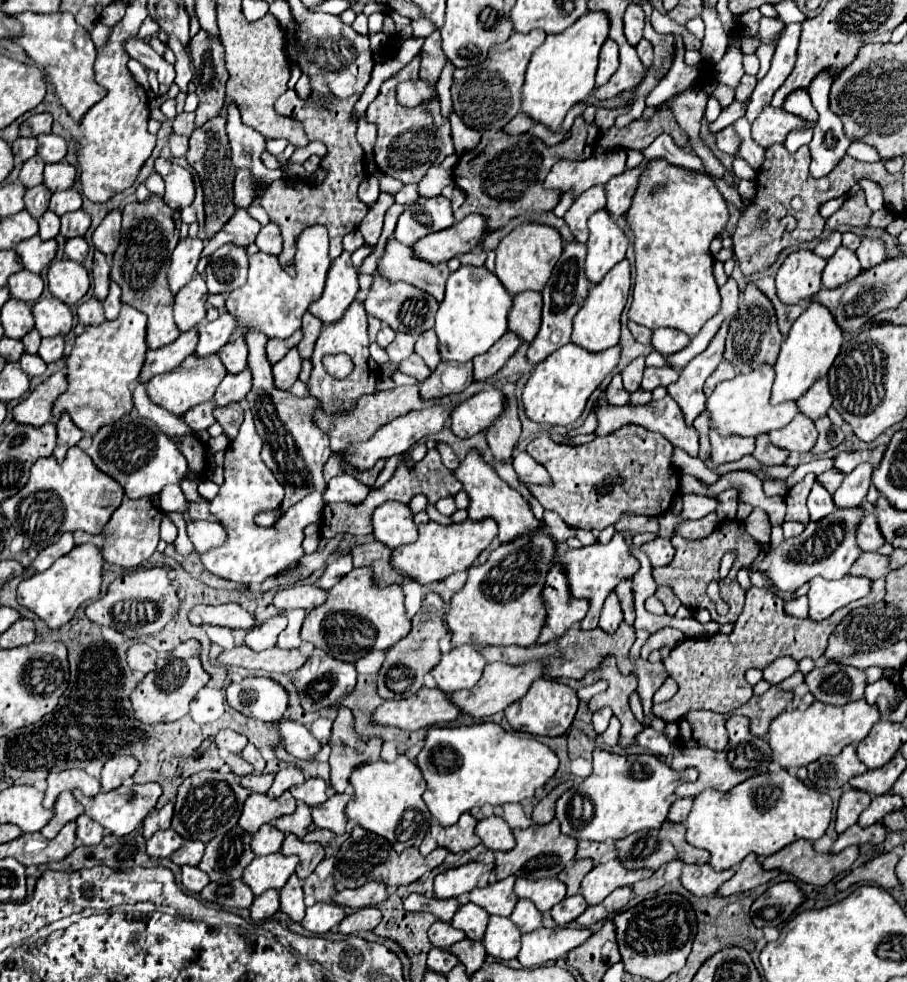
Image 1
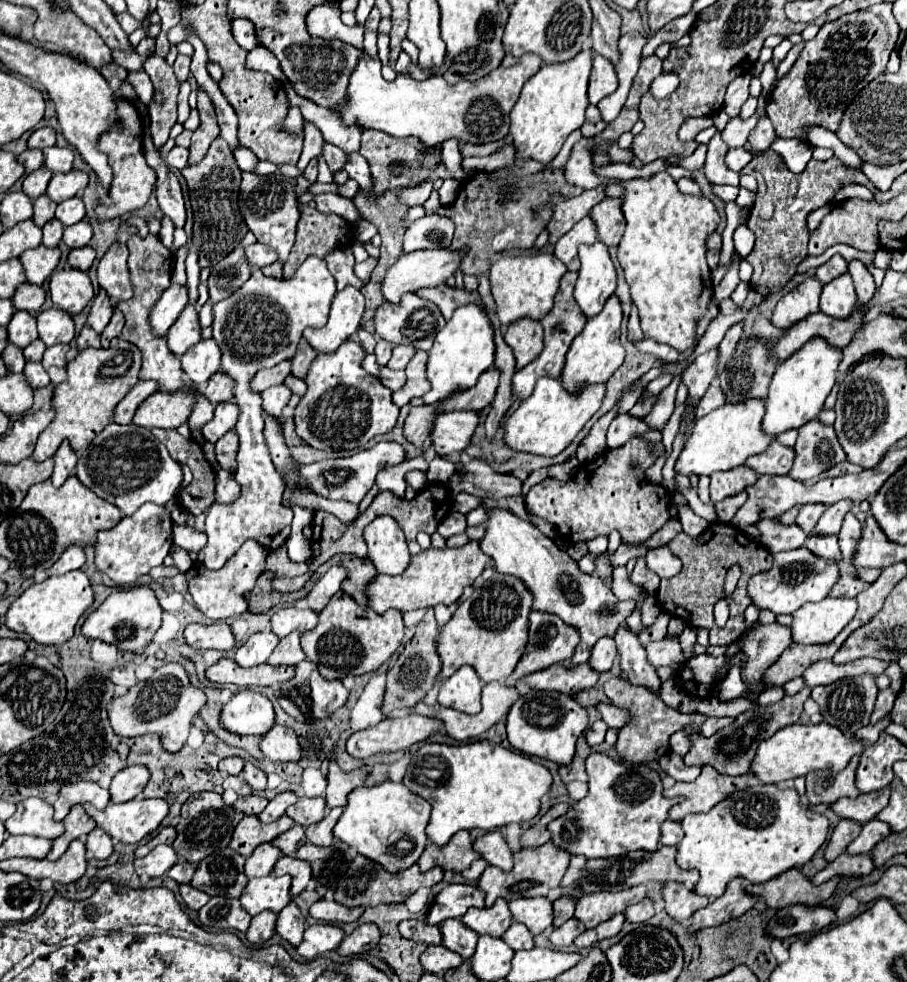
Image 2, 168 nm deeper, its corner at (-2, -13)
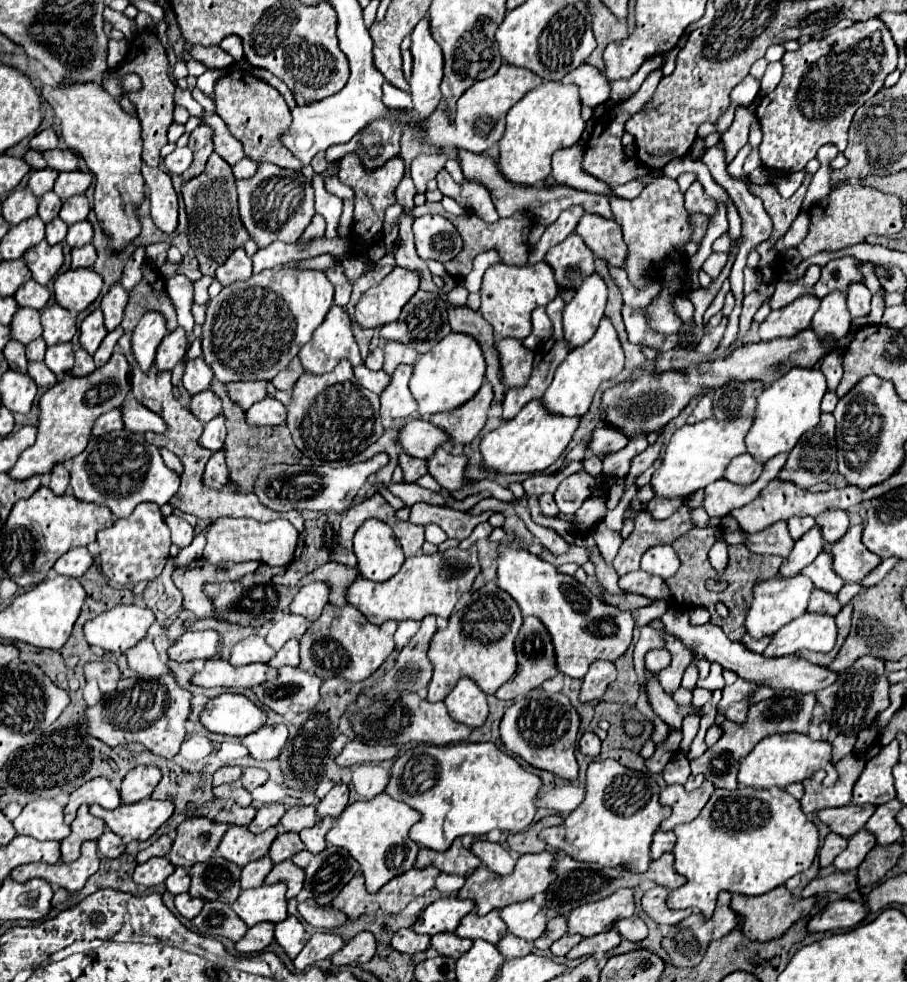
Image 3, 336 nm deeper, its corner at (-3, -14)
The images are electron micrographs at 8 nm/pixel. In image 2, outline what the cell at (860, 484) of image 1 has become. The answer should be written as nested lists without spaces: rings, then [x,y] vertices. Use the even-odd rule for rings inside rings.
[[[841,500],[841,502],[835,502],[831,504],[825,514],[819,518],[815,530],[819,534],[839,534],[839,526],[843,524],[843,518],[845,514],[851,510],[853,502],[851,500]]]

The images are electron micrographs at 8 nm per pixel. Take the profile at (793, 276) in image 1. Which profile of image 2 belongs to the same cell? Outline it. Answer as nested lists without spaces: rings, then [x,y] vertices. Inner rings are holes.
[[[805,278],[799,286],[789,290],[777,302],[771,322],[779,328],[791,328],[795,322],[803,320],[805,316],[819,310],[819,296],[821,296],[821,282],[817,278]]]

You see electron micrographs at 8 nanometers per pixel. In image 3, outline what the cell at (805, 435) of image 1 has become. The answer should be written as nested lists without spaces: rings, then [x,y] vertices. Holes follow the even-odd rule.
[[[744,453],[730,461],[730,465],[724,471],[724,479],[736,485],[750,485],[756,477],[760,477],[762,469],[764,467],[760,467],[760,463],[752,463],[752,457]]]

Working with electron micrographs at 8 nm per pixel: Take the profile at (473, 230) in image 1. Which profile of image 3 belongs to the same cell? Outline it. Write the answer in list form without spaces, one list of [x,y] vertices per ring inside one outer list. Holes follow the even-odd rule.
[[[394,267],[376,287],[370,287],[354,307],[354,323],[376,329],[400,317],[404,303],[418,291],[418,273]]]

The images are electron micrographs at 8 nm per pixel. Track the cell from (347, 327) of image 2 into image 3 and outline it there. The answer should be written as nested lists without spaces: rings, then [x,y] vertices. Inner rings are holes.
[[[332,307],[324,323],[312,333],[312,339],[298,353],[306,373],[322,375],[332,371],[340,359],[348,359],[352,367],[364,363],[352,335],[352,321],[342,307]]]

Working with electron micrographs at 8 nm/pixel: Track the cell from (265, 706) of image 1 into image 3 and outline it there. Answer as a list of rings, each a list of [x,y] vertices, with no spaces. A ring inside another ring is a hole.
[[[222,693],[218,697],[212,697],[200,713],[200,723],[208,731],[232,737],[244,737],[260,729],[264,721],[264,711],[244,695],[236,693]]]

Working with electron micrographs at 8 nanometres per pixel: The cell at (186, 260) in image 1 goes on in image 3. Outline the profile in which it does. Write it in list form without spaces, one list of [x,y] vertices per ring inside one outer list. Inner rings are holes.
[[[156,311],[144,315],[136,325],[136,335],[132,333],[132,353],[144,373],[148,373],[148,369],[152,367],[156,347],[160,345],[160,339],[164,339],[164,335],[164,317],[156,315]]]

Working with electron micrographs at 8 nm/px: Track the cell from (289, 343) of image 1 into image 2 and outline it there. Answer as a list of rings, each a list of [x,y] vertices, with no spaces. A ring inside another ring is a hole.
[[[285,360],[273,368],[263,368],[263,370],[259,370],[259,374],[255,374],[251,386],[255,392],[263,392],[271,386],[283,384],[283,380],[289,376],[289,372],[291,372],[291,360]]]

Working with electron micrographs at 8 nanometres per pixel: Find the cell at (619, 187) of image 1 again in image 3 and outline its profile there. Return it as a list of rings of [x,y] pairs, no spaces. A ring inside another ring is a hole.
[[[582,215],[576,233],[582,237],[586,247],[606,263],[624,267],[628,247],[622,237],[622,229],[614,219],[598,219],[596,215]]]

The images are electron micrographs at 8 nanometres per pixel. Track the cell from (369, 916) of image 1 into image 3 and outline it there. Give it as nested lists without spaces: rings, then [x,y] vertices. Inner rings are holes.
[[[370,931],[358,933],[354,939],[350,939],[338,953],[334,953],[332,963],[334,965],[350,965],[350,963],[366,963],[374,957],[376,951],[376,939]]]

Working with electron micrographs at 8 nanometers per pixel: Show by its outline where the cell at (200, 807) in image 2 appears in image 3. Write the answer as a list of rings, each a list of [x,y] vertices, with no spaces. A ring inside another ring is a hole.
[[[206,817],[186,819],[176,831],[176,839],[168,853],[170,863],[174,867],[190,869],[194,863],[208,861],[214,855],[226,829],[228,825],[210,823]]]

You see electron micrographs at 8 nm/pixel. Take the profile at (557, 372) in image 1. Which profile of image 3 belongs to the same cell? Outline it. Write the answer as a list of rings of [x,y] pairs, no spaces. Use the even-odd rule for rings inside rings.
[[[532,401],[514,419],[504,421],[498,429],[482,437],[480,441],[482,467],[488,473],[498,473],[498,475],[512,475],[512,473],[532,475],[536,471],[544,471],[566,449],[578,423],[580,419],[564,419],[560,415],[552,417],[544,411],[544,407],[540,407],[540,401]]]

